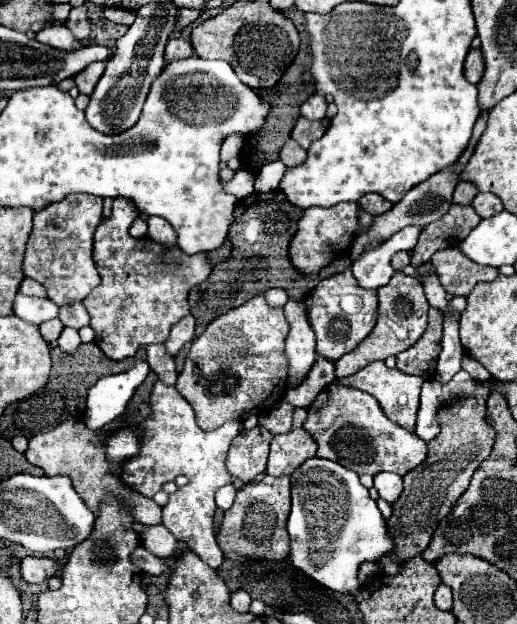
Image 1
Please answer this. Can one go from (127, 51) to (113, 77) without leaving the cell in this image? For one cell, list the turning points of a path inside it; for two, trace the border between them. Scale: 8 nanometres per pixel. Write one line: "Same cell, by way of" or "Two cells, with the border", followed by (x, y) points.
Same cell, by way of (121, 65)

